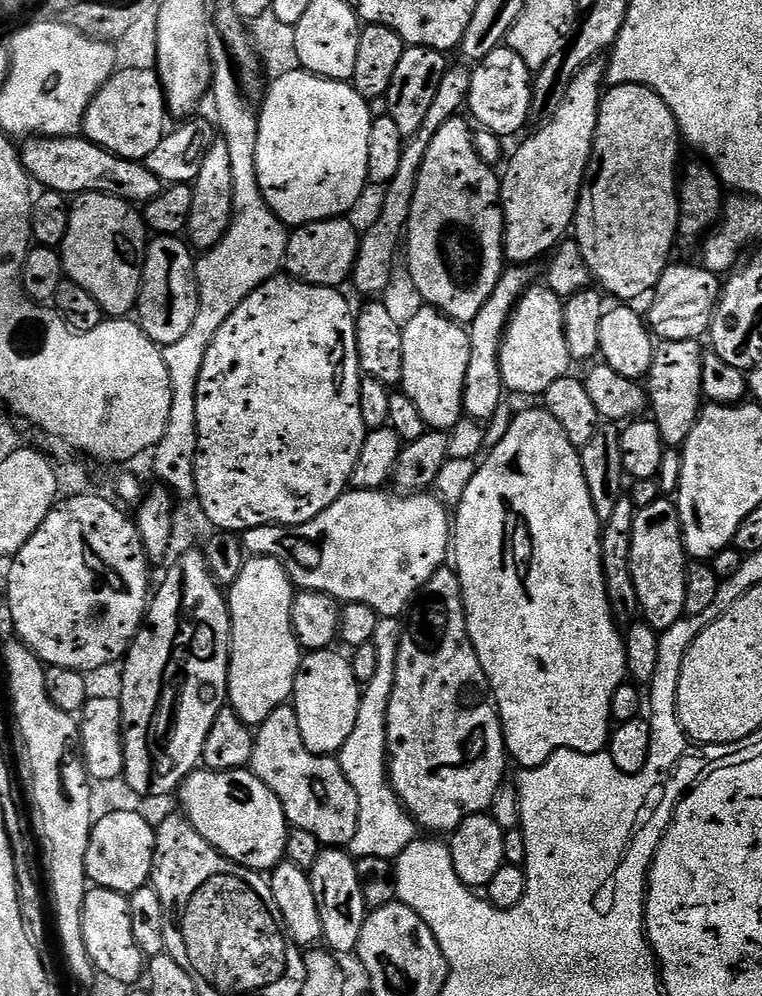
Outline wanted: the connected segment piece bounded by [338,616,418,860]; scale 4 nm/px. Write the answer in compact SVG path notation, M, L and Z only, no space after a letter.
M386 616L377 619L376 629L372 635L372 643L376 646L378 654L378 671L374 678L363 685L358 706L358 722L354 722L354 730L350 730L350 738L341 746L338 759L350 786L354 786L354 794L358 794L358 831L354 834L350 845L353 857L369 856L370 858L386 858L392 860L400 856L417 839L418 825L408 814L407 808L400 803L396 792L392 789L392 782L388 778L388 707L394 690L394 678L396 677L396 659L400 649L400 634L402 624L397 617Z

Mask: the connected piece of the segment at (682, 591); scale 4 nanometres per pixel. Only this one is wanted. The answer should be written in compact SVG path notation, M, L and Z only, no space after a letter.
M661 498L654 502L654 506L639 509L632 527L632 581L643 623L648 624L653 631L665 632L670 626L674 626L674 622L678 622L685 616L687 573L688 564L684 550L684 536L680 533L680 515L675 503L671 499Z

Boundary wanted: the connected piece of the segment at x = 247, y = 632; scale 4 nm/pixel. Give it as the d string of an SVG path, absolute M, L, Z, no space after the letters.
M269 556L245 559L244 569L227 589L232 620L227 703L249 726L267 725L276 708L292 700L302 659L302 647L292 628L293 595L294 585L288 572Z

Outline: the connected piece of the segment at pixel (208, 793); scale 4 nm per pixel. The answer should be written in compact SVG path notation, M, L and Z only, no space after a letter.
M195 770L189 773L178 789L178 797L183 815L188 821L214 846L220 853L240 864L261 874L271 873L285 859L290 825L282 810L282 802L262 783L259 776L251 770L233 770L231 772L213 772L211 770Z

